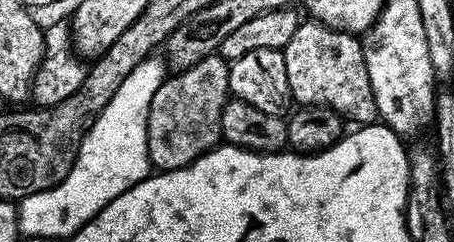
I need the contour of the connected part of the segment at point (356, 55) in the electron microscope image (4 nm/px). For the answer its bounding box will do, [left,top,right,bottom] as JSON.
[281,19,379,125]

